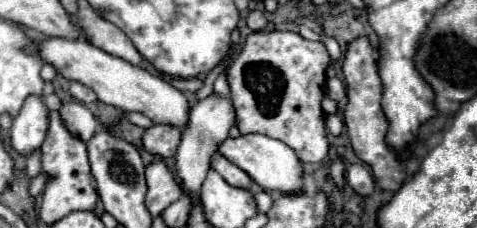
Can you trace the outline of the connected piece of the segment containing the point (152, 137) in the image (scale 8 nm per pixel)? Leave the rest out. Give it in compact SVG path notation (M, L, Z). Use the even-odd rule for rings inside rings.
M153 124L143 134L143 148L163 160L173 158L181 140L181 130L171 124Z

